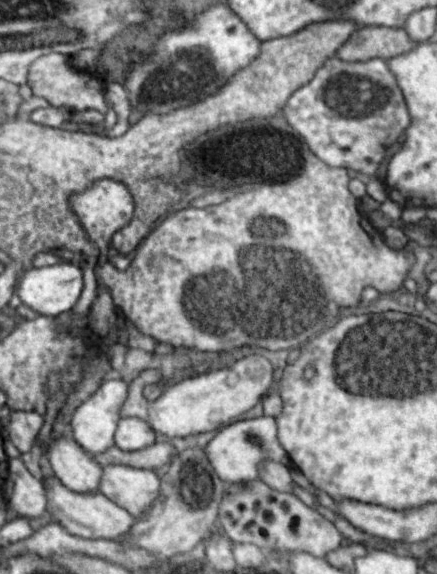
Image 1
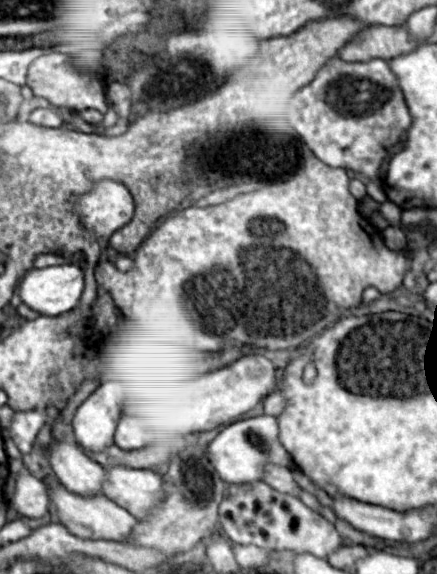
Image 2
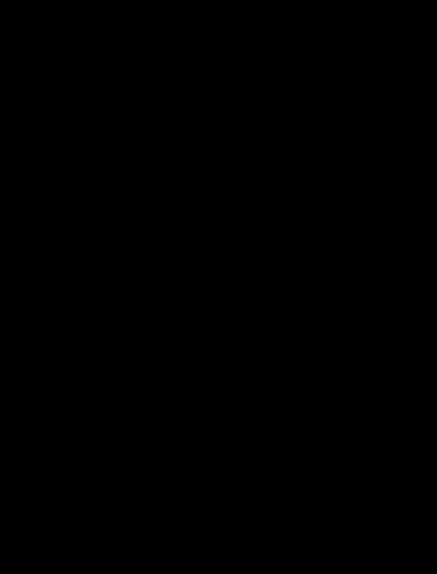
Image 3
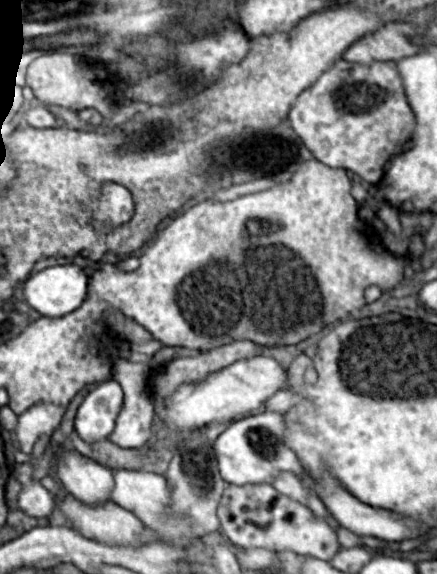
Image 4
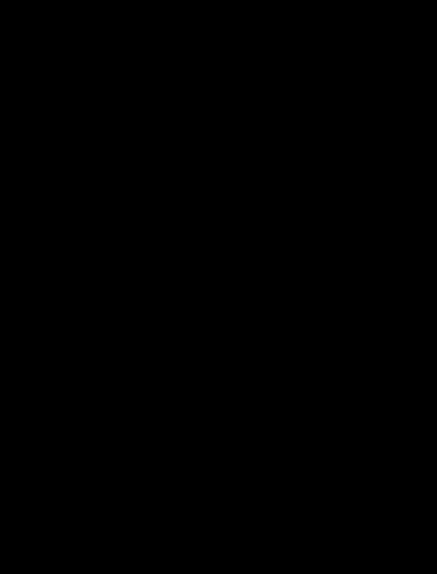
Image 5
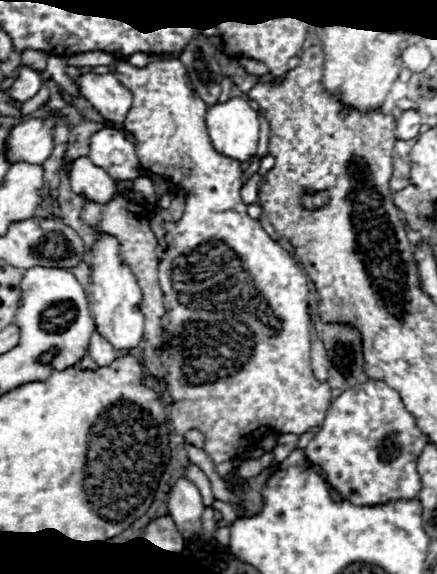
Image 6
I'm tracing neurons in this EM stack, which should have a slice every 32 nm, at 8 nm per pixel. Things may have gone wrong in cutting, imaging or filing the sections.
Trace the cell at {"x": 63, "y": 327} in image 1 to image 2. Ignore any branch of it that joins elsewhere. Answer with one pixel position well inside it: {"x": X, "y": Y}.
{"x": 46, "y": 360}

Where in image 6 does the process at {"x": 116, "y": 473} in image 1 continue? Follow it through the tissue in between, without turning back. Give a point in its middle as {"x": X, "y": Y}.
{"x": 18, "y": 197}

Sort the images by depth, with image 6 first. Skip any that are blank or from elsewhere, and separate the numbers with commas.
6, 4, 2, 1

